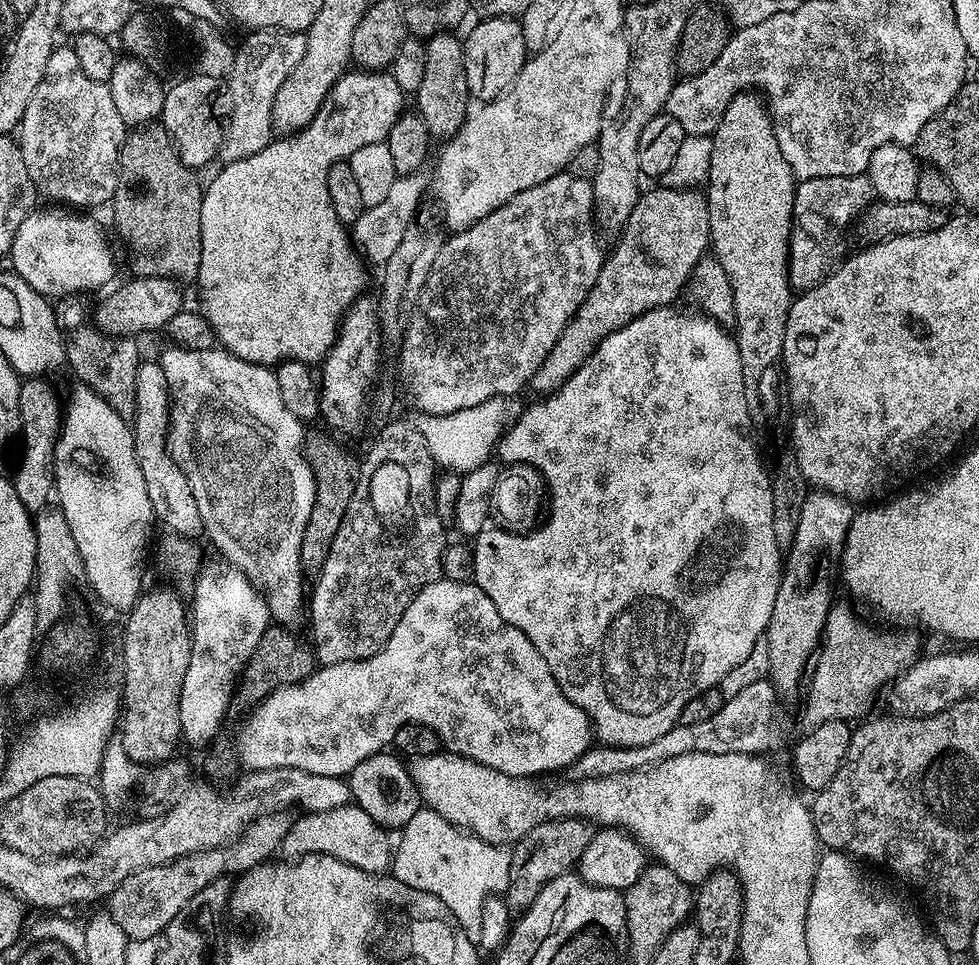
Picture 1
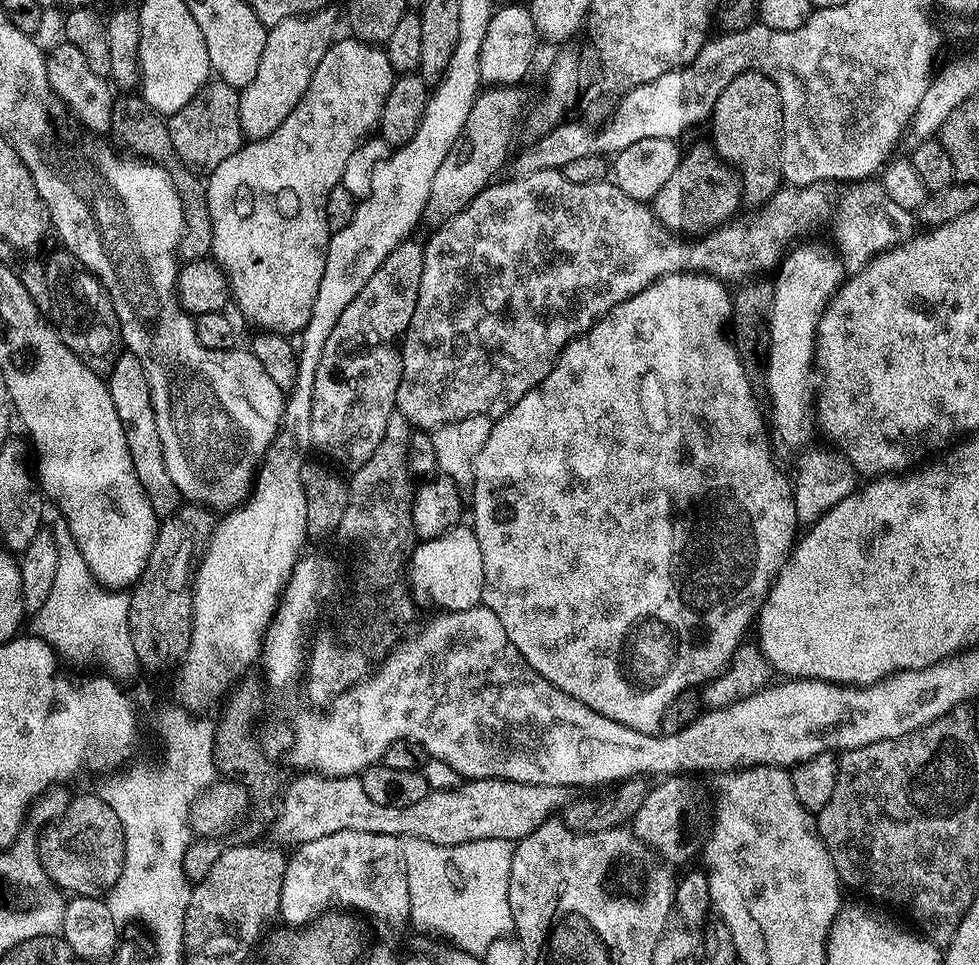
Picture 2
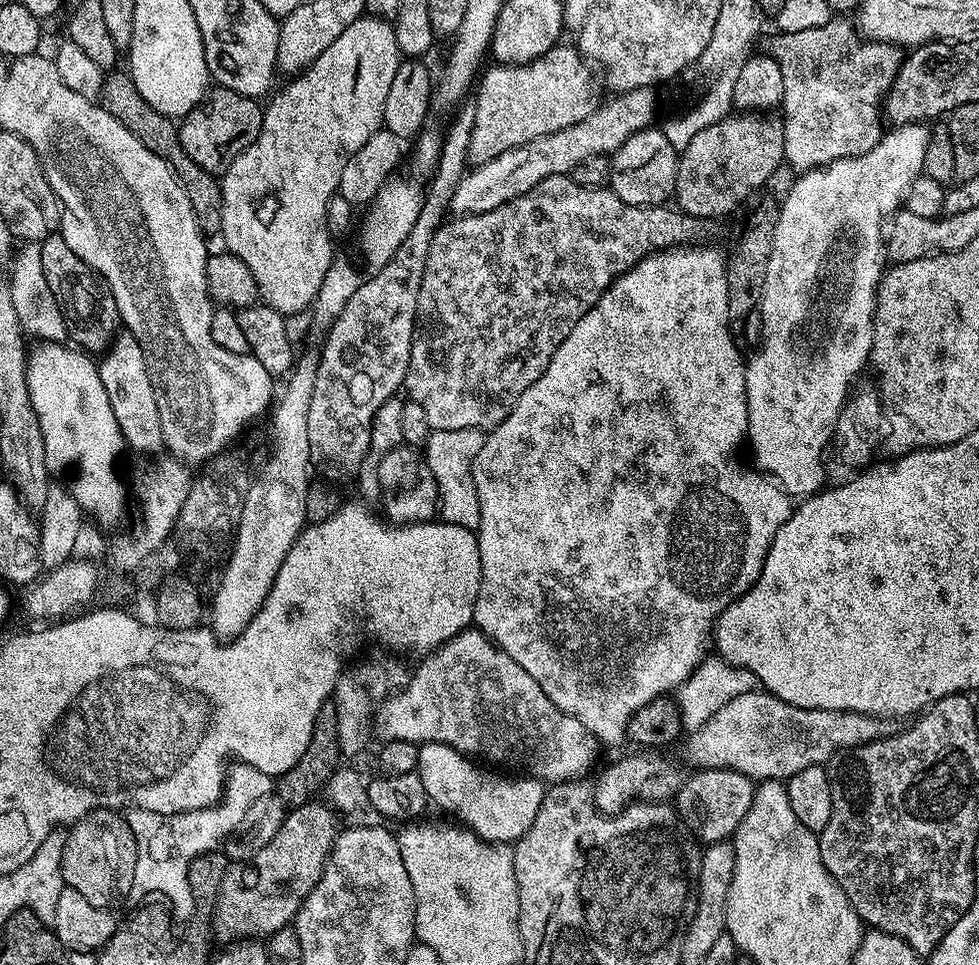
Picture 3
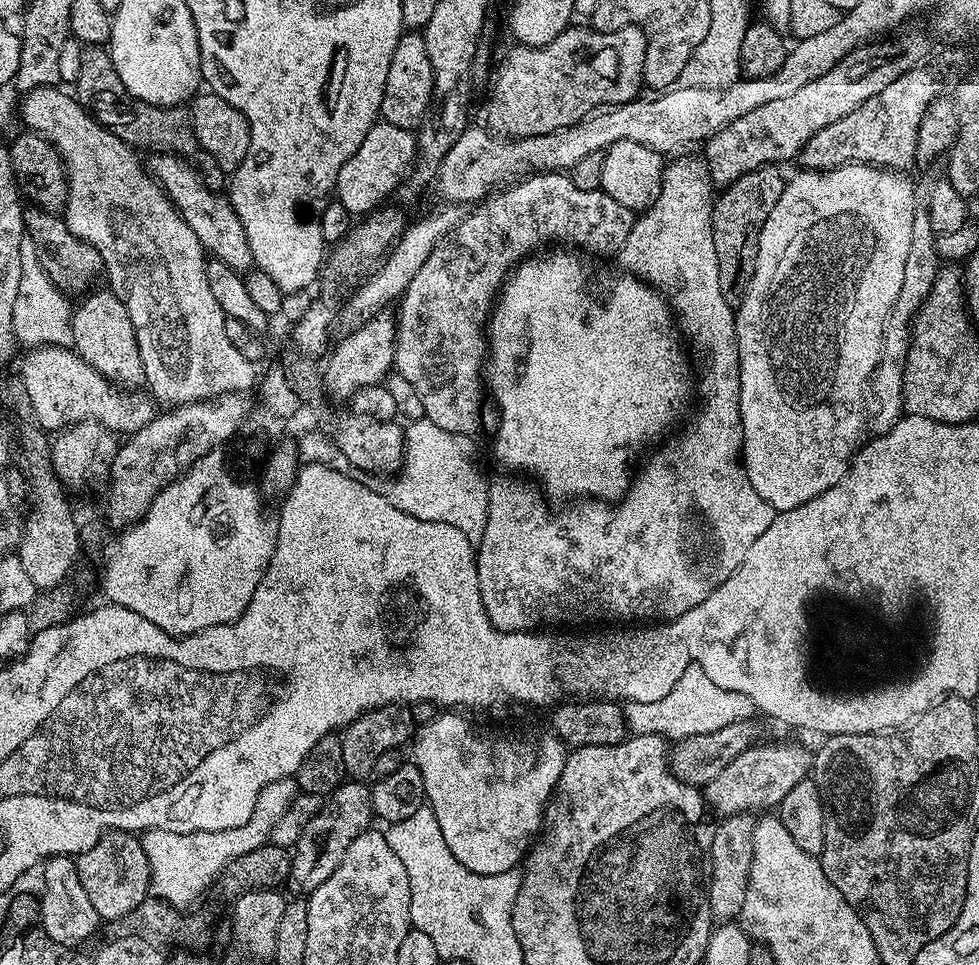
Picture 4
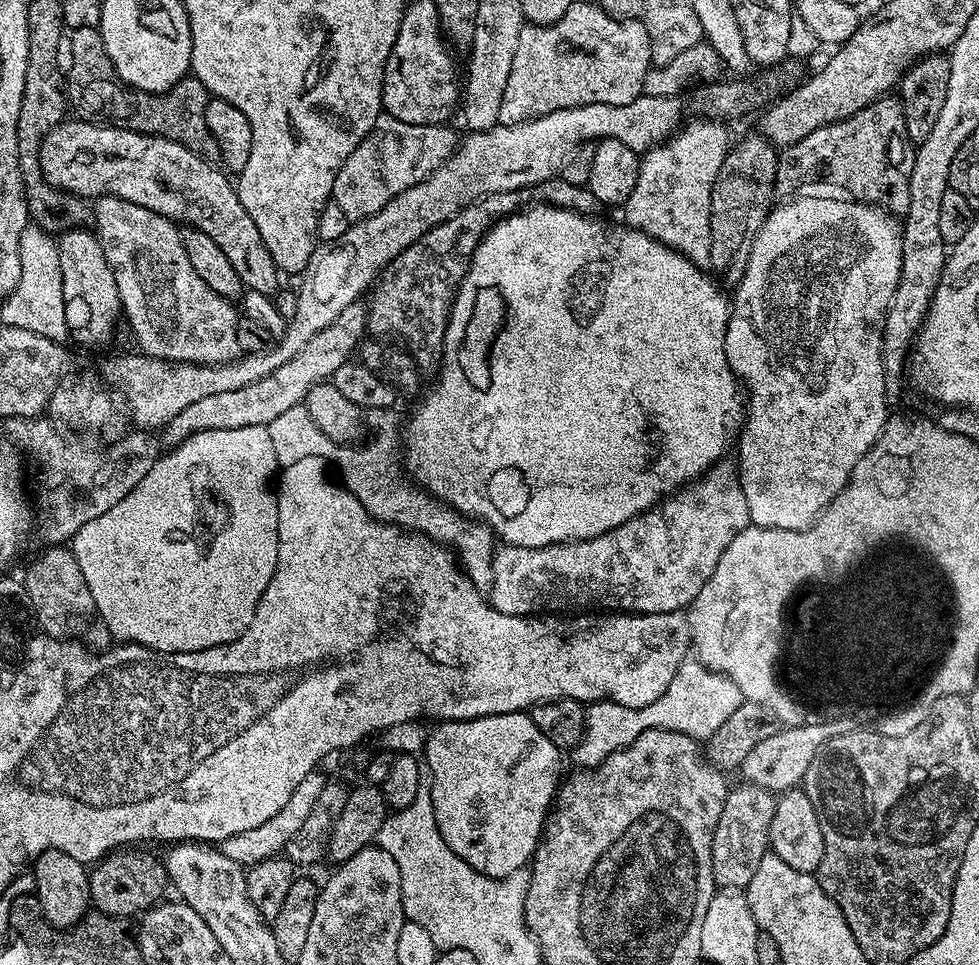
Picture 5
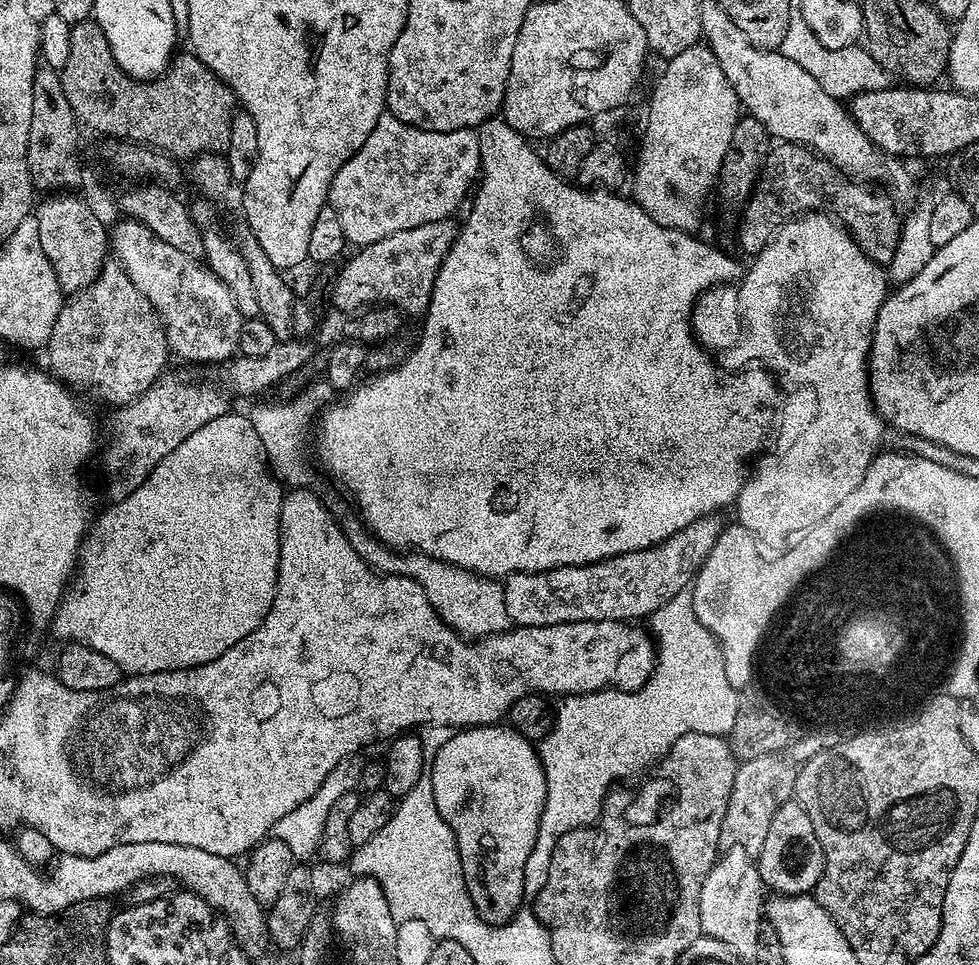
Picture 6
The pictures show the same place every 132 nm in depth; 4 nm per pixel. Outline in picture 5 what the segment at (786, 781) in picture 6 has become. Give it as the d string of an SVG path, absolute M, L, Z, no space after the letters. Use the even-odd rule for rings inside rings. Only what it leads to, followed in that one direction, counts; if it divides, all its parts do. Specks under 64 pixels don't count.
M747 782L733 787L726 798L726 806L722 806L722 814L718 818L718 826L714 830L712 843L712 873L717 889L747 889L750 878L758 871L762 858L769 855L770 818L774 818L774 806L777 793L759 788Z

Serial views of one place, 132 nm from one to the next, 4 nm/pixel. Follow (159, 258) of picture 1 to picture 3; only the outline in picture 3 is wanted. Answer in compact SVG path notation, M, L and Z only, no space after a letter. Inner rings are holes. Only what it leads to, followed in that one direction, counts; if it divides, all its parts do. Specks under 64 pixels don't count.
M112 70L103 77L98 103L107 112L114 114L114 118L118 118L118 122L122 122L122 126L126 126L126 130L130 130L130 134L134 134L134 138L138 138L138 142L146 146L146 150L154 150L154 154L158 154L171 166L172 173L179 178L180 184L190 198L190 206L194 210L201 233L219 233L222 222L221 181L206 170L202 170L198 162L190 162L186 150L182 150L180 145L180 134L173 117L158 114L158 110L154 110L154 106L150 106L146 98L138 94L131 75L124 70Z

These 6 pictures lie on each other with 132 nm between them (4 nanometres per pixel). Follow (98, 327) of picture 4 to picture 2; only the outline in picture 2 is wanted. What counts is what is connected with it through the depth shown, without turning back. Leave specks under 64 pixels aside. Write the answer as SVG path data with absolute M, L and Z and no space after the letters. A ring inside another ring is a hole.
M121 351L112 371L107 373L106 383L110 398L114 398L114 410L118 410L118 422L122 422L122 434L126 434L126 446L130 450L134 474L138 474L138 482L142 482L142 490L146 490L146 498L150 498L154 514L158 518L174 515L182 505L182 497L178 486L174 486L174 478L170 478L170 473L166 471L166 462L162 458L154 406L150 402L150 386L146 382L146 370L142 370L142 362L138 362L132 352Z

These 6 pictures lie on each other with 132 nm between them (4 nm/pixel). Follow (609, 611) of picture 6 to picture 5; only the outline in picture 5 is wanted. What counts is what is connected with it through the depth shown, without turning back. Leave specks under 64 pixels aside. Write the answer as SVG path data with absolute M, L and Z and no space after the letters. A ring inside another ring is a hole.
M728 459L717 460L699 480L598 538L570 540L549 548L523 548L513 544L497 547L492 553L492 607L502 614L527 617L556 614L561 610L572 614L584 614L589 610L623 610L628 614L683 613L694 598L698 598L702 586L711 581L726 546L750 524L750 510L740 485L737 461Z

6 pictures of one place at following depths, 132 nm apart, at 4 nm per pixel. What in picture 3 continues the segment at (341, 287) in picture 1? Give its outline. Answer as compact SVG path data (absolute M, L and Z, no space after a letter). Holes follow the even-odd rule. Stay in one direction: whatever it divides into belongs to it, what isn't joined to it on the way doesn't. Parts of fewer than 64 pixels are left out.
M371 14L361 16L350 26L346 26L346 30L342 30L342 35L339 38L334 38L334 42L330 42L330 46L326 46L326 50L322 50L322 54L318 54L318 58L310 67L293 75L289 79L292 81L269 104L266 104L262 130L258 130L258 138L254 138L254 142L250 146L246 146L246 150L240 152L238 158L234 158L234 162L222 174L220 185L222 222L219 235L224 236L223 247L227 251L233 252L238 258L242 258L242 262L246 262L246 266L250 268L250 274L254 276L254 282L258 284L260 300L268 307L281 312L286 318L292 318L295 312L307 313L311 309L314 298L322 286L322 278L326 278L326 270L330 270L334 259L334 253L332 253L334 237L328 231L326 206L330 202L330 198L337 195L342 170L346 166L346 162L350 162L356 149L364 146L367 139L382 126L382 110L386 106L386 90L388 84L394 82L394 73L397 72L401 59L398 42L394 42L394 30L391 23L387 19L377 18Z

